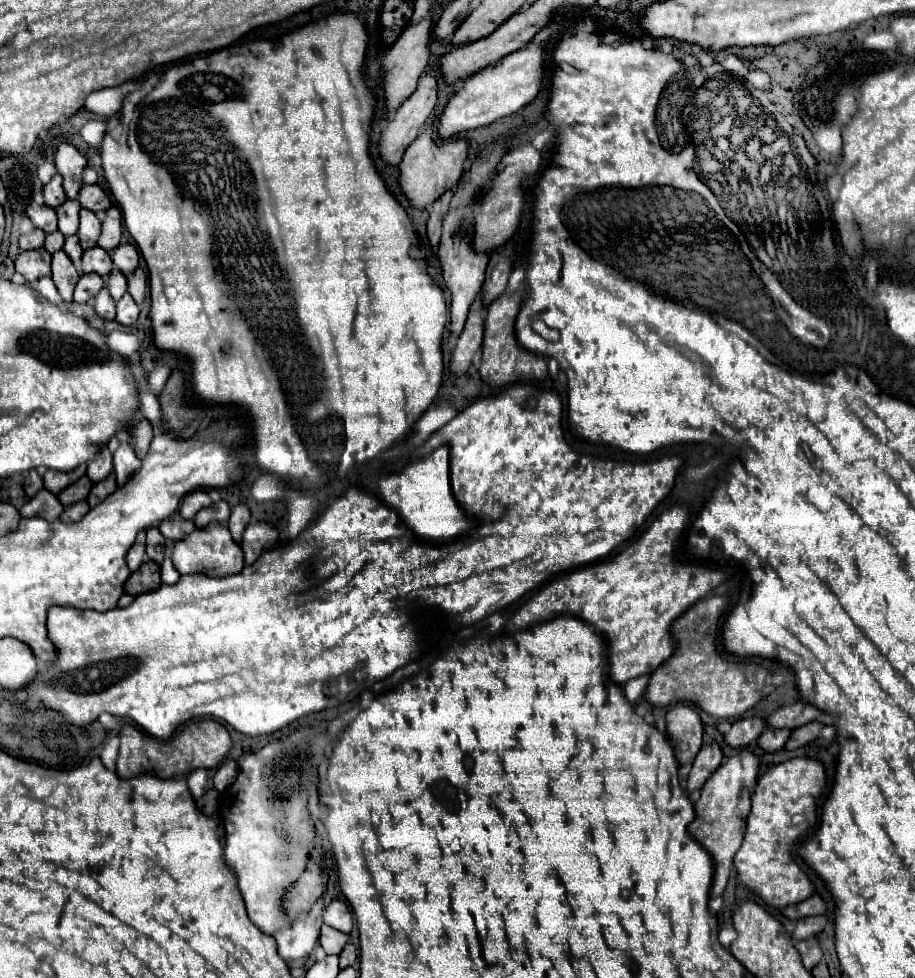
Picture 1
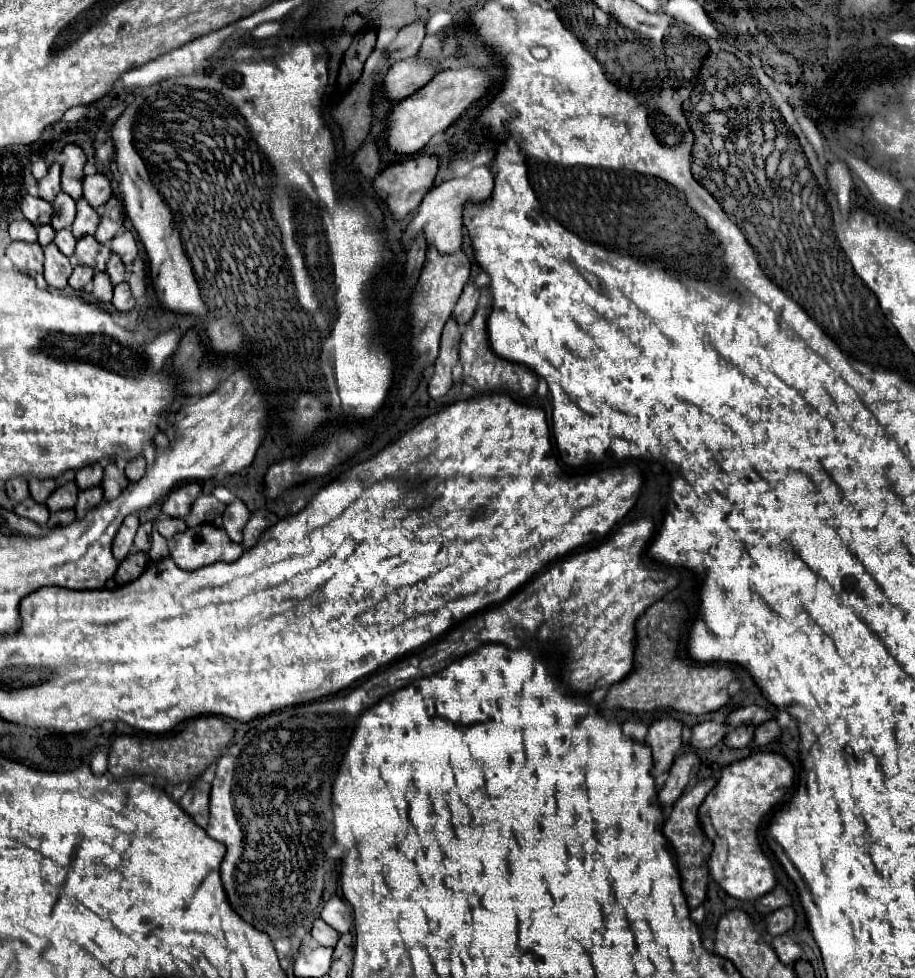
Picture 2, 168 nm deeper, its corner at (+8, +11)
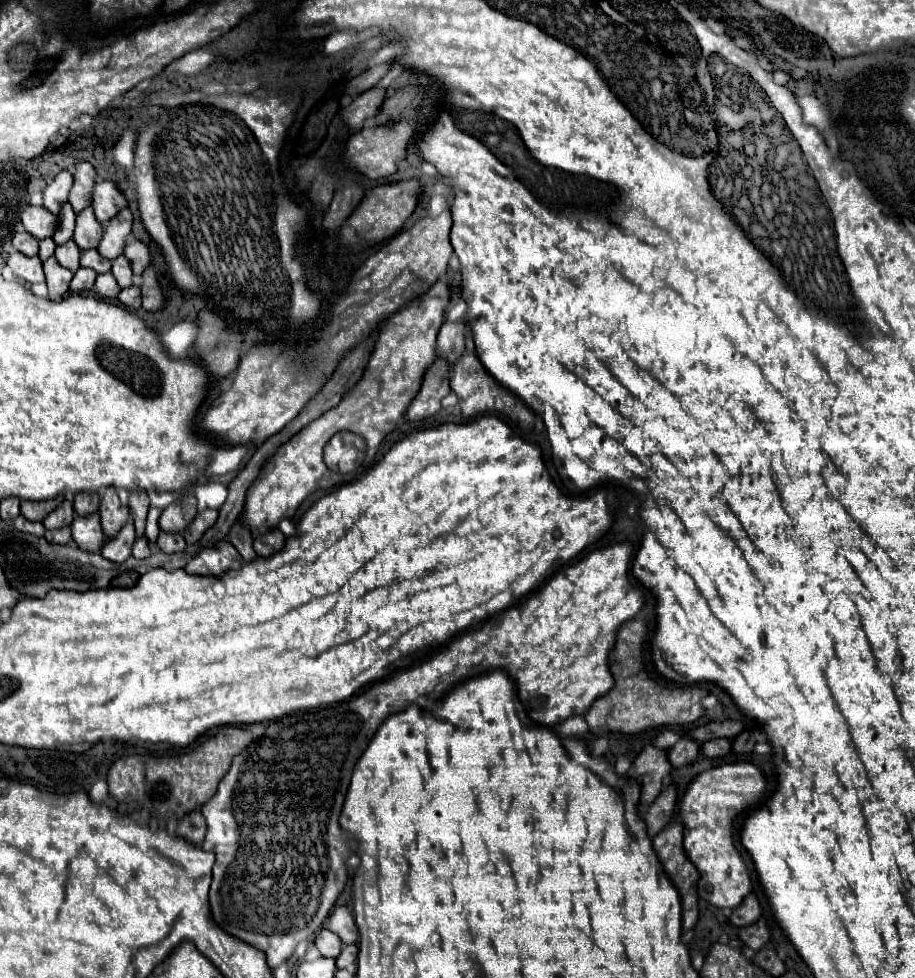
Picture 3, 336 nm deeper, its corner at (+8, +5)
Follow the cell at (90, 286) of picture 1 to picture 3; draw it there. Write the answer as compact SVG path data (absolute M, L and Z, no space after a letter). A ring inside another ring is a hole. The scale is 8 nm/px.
M79 268L71 280L71 292L85 292L85 290L91 290L93 284L95 284L95 278L97 274L93 270L87 270L87 268Z

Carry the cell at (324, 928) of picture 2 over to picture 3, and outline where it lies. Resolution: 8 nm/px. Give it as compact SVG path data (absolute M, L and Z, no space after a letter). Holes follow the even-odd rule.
M321 928L321 930L317 932L315 946L317 946L317 950L319 950L323 956L337 958L339 952L341 952L341 948L343 948L343 942L339 942L339 938L337 938L335 934L331 934L331 930Z

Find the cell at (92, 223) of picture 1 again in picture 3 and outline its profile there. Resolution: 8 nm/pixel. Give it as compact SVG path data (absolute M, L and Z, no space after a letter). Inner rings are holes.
M87 206L85 210L77 214L77 226L75 226L73 240L81 250L87 250L87 248L97 248L101 236L103 236L103 228L97 222L91 206Z

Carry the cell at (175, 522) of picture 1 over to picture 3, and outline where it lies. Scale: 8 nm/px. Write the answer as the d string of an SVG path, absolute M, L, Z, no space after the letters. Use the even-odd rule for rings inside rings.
M161 532L157 544L159 544L159 548L161 548L163 552L167 552L167 554L181 552L181 550L185 550L185 546L187 546L187 542L183 540L181 534L171 534L171 532Z

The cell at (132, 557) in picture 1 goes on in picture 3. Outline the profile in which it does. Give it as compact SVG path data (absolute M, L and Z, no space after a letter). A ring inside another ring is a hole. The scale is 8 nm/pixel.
M127 522L115 538L111 538L103 544L101 556L111 562L125 562L131 556L133 542L135 542L135 526L133 526L133 522Z

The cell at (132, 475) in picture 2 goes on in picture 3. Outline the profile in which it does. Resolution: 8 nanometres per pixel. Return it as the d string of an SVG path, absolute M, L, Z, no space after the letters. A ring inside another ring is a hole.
M131 492L129 494L129 508L135 514L137 536L143 536L145 534L145 518L147 518L147 510L149 510L147 492Z

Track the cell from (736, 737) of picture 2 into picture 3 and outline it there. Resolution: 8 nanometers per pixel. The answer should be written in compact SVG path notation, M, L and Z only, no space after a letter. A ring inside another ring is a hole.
M715 738L709 740L701 746L701 752L709 758L719 758L719 756L727 756L731 752L731 740L729 738Z

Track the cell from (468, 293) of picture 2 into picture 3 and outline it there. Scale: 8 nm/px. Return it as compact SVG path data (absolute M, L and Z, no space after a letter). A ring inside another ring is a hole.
M445 320L437 338L437 354L445 356L449 362L455 362L455 358L459 358L459 354L463 354L465 350L465 330L465 320Z

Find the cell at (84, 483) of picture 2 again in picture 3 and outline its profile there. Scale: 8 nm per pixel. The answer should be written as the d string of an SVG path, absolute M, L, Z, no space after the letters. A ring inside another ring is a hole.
M77 494L75 496L75 512L77 514L91 514L99 508L99 496L97 494Z

